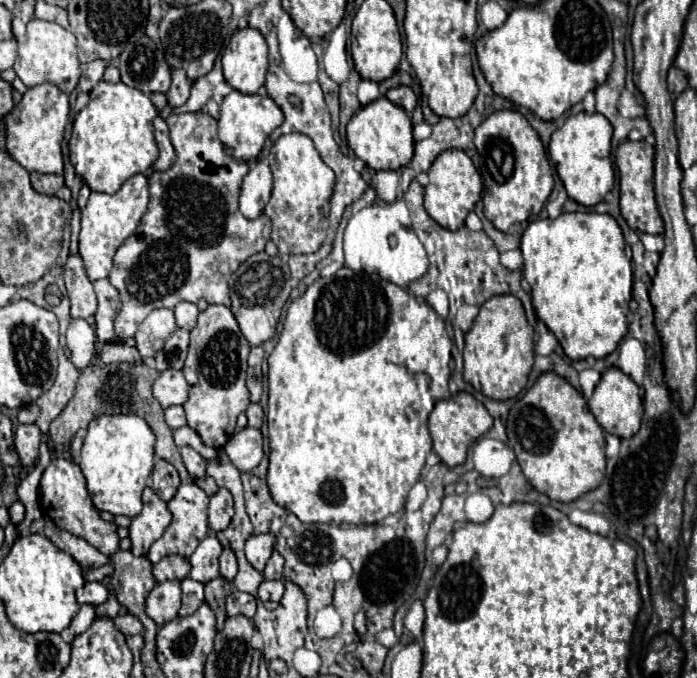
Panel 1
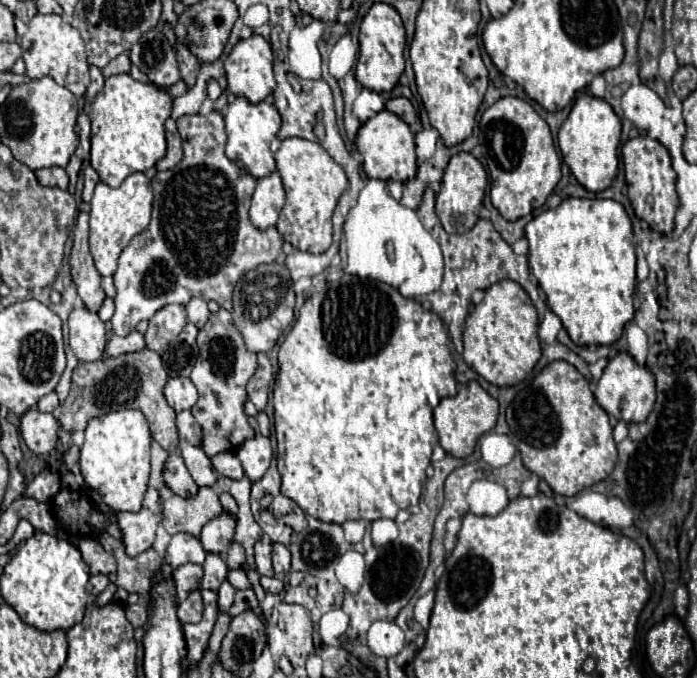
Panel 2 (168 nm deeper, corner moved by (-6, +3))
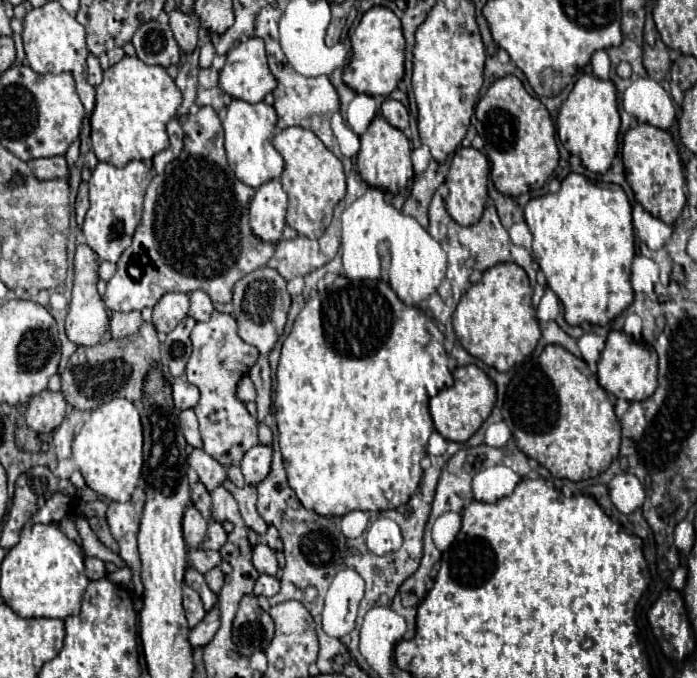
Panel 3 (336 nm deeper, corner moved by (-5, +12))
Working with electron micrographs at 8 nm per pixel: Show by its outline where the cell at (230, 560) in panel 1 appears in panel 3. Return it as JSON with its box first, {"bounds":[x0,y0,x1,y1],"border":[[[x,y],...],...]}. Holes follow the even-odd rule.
{"bounds":[188,608,220,650],"border":[[[212,608],[208,612],[208,616],[194,630],[190,630],[188,642],[192,644],[194,650],[196,648],[204,648],[214,638],[218,628],[220,628],[220,612],[218,612],[218,608]]]}

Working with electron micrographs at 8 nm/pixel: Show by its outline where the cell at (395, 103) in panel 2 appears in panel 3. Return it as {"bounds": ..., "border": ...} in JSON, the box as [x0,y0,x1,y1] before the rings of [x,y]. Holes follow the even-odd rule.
{"bounds":[380,100,408,130],"border":[[[386,100],[380,108],[380,114],[398,130],[406,130],[408,128],[408,112],[406,108],[398,102],[398,100]]]}

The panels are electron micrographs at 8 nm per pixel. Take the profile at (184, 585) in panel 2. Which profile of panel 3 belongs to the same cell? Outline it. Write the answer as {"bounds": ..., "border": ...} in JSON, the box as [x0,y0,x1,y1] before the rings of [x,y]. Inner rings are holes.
{"bounds":[188,550,222,572],"border":[[[196,550],[192,554],[188,554],[188,564],[192,568],[196,568],[198,572],[208,572],[210,568],[216,568],[222,564],[222,556],[216,550]]]}

